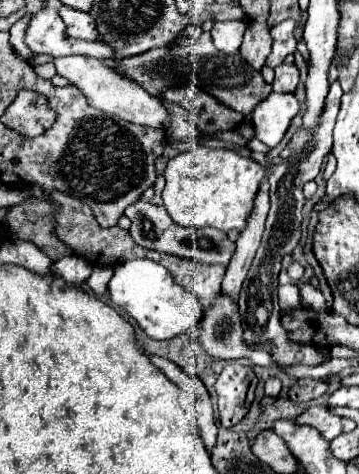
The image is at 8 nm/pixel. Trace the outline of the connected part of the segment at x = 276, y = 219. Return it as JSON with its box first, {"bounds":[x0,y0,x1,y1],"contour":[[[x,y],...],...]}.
{"bounds":[239,82,341,366],"contour":[[[339,82],[331,84],[331,90],[325,98],[325,108],[323,108],[323,116],[321,122],[317,126],[315,132],[307,132],[307,130],[299,130],[293,138],[291,138],[291,156],[285,158],[281,164],[273,166],[273,172],[269,176],[269,184],[271,184],[271,210],[265,222],[265,234],[261,240],[261,246],[255,254],[255,260],[249,268],[249,274],[245,278],[245,286],[241,288],[239,294],[239,312],[241,312],[241,326],[243,326],[243,340],[245,344],[251,348],[255,344],[267,346],[267,352],[271,356],[271,360],[279,366],[289,366],[289,364],[309,364],[309,366],[317,366],[327,362],[331,356],[323,356],[321,352],[317,352],[317,348],[313,346],[289,346],[289,340],[285,338],[285,330],[281,330],[281,308],[277,304],[277,276],[281,270],[281,258],[285,254],[291,254],[291,250],[297,246],[299,236],[301,236],[301,208],[305,204],[303,198],[303,186],[307,180],[313,180],[323,166],[323,158],[331,152],[331,144],[333,144],[333,126],[335,126],[335,118],[339,112],[339,100],[341,100],[341,86]]]}

